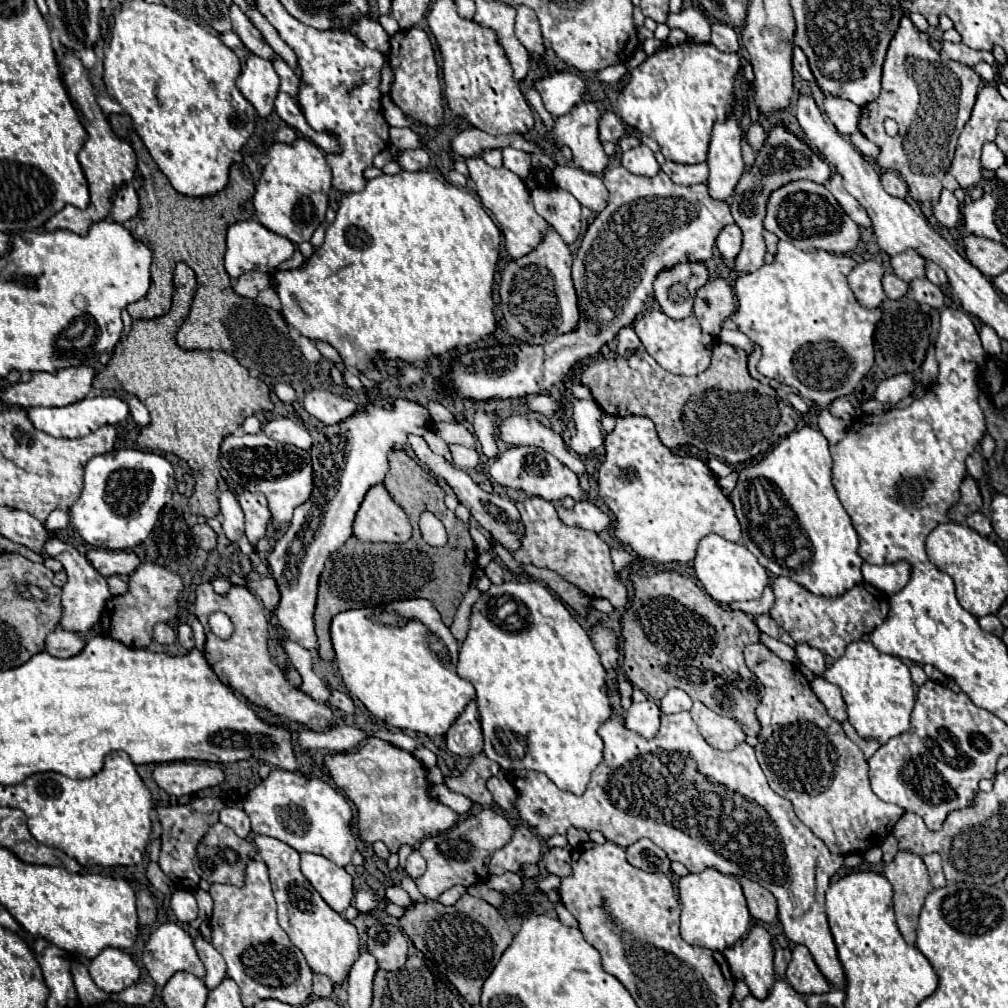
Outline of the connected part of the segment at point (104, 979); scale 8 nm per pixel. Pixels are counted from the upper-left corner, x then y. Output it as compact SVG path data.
M112 946L104 948L96 958L92 958L88 970L96 986L106 992L120 992L140 978L140 968L132 956Z

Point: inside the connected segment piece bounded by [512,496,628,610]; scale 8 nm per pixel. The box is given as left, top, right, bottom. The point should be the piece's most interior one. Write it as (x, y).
(583, 558)

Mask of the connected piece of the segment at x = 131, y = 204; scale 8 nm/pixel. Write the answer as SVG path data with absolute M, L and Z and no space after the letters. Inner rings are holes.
M124 184L116 198L114 198L114 208L112 208L112 218L120 224L128 222L138 214L138 194L132 184Z

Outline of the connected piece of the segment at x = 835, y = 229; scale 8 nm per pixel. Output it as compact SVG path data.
M810 180L790 182L770 196L764 228L776 234L780 240L792 242L796 248L804 252L820 248L832 254L846 254L854 250L860 240L860 228L844 214L844 210L828 192L828 188Z

